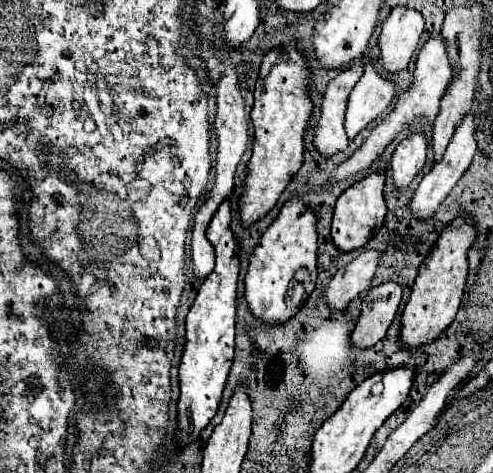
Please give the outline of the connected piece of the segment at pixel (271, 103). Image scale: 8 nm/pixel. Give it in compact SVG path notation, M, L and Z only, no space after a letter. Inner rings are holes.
M295 45L273 49L265 55L255 85L255 103L251 109L253 121L253 155L247 163L247 179L239 197L239 221L251 227L263 219L277 203L293 175L303 165L303 133L311 117L309 99L309 69L303 51Z

